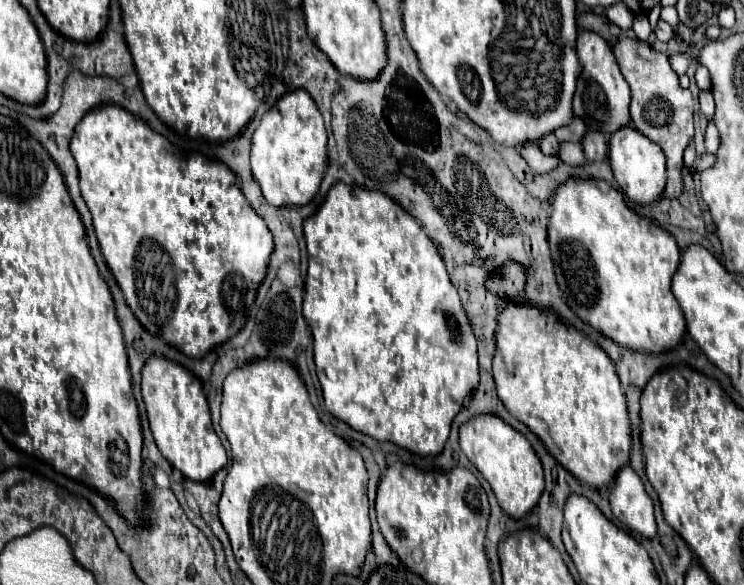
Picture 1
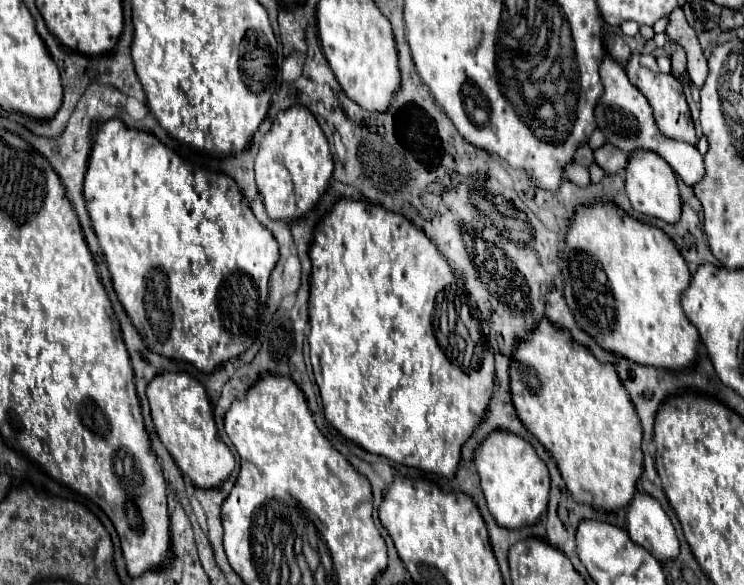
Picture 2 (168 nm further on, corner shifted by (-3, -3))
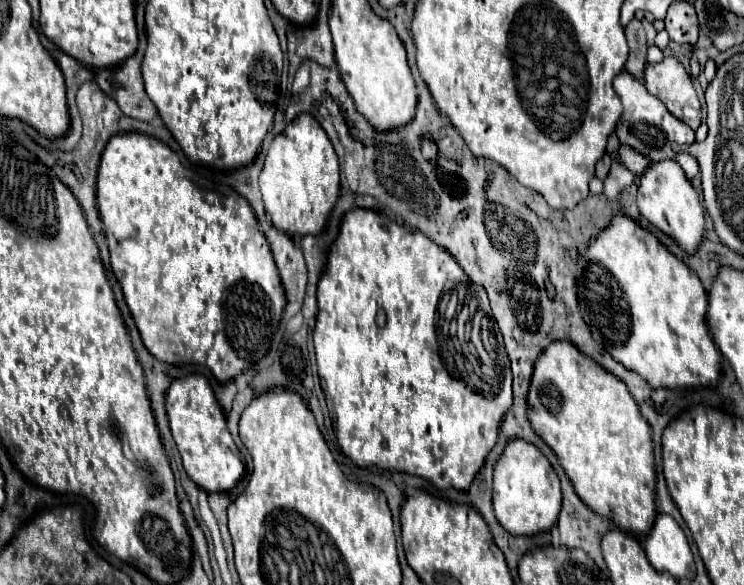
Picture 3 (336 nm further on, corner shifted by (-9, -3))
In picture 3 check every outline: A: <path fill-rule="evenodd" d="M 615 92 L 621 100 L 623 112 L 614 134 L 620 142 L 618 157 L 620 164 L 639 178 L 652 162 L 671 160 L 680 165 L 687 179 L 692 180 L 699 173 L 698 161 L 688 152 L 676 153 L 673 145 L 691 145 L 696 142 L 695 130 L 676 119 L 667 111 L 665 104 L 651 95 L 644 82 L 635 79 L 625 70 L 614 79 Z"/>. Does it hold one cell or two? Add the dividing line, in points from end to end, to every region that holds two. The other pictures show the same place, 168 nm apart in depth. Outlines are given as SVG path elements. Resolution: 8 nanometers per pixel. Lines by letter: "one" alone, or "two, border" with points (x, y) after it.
A: two, border (620, 146), (631, 146), (645, 154), (652, 161)

